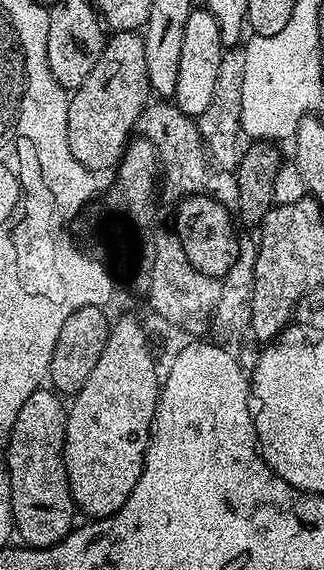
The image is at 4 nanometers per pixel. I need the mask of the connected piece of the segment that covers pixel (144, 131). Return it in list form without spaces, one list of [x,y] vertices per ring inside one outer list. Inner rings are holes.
[[[154,101],[145,106],[135,130],[153,144],[157,151],[160,166],[160,185],[166,198],[172,203],[193,196],[196,192],[205,190],[208,183],[207,150],[197,127],[197,122],[185,115],[174,103]]]

